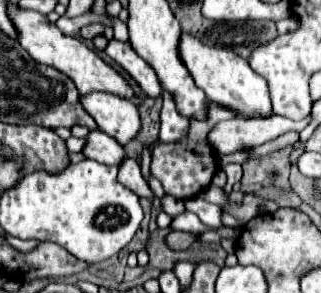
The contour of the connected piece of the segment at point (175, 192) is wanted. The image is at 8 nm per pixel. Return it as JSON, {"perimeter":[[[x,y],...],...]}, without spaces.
{"perimeter":[[[207,102],[207,118],[201,122],[201,120],[195,120],[191,118],[189,122],[189,130],[187,130],[187,136],[185,138],[179,138],[175,142],[169,142],[169,144],[157,144],[153,148],[153,160],[151,160],[151,174],[155,178],[161,180],[165,192],[177,200],[187,200],[191,196],[197,196],[199,192],[203,192],[209,184],[211,184],[211,178],[217,174],[219,170],[219,162],[215,158],[215,152],[213,148],[209,146],[209,132],[213,130],[213,126],[221,120],[229,120],[229,118],[237,118],[235,112],[231,112],[229,108],[219,108],[219,104],[211,104]]]}

